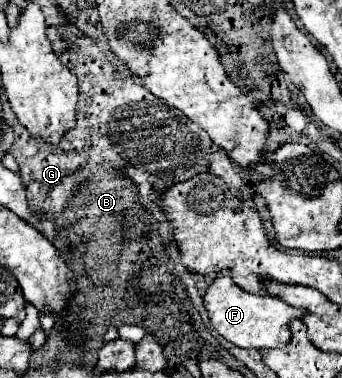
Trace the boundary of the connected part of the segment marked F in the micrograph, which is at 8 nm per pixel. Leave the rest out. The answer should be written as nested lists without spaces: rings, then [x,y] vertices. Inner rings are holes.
[[[222,271],[214,283],[208,287],[204,295],[204,305],[210,315],[212,325],[216,331],[228,339],[230,343],[244,347],[244,349],[276,349],[276,347],[286,347],[290,343],[290,327],[288,321],[292,319],[302,319],[304,311],[286,305],[282,299],[276,299],[272,295],[260,297],[252,295],[244,289],[240,289],[232,281],[230,271]]]

